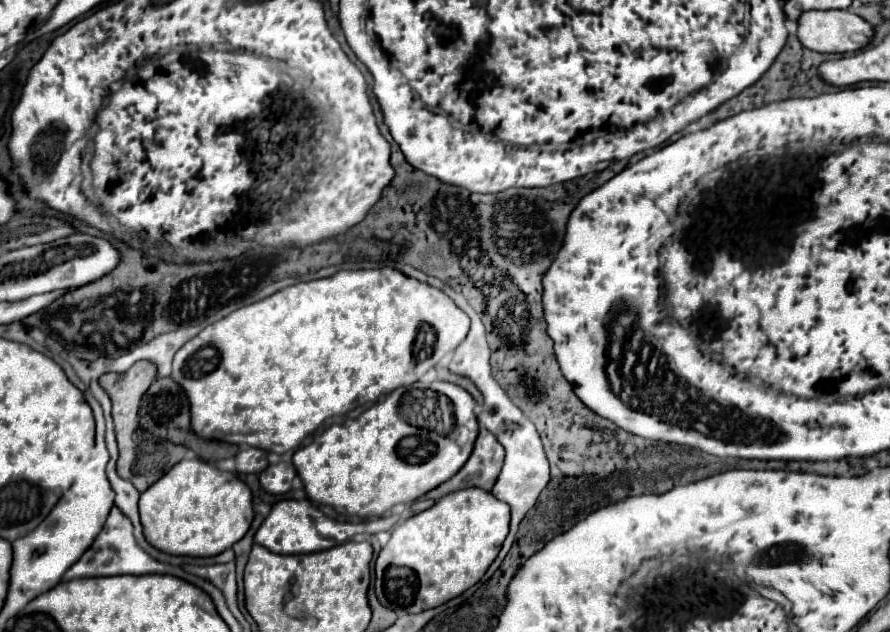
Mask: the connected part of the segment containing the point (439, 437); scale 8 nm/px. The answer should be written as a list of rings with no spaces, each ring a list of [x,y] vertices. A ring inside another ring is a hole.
[[[432,382],[430,388],[396,388],[356,420],[348,418],[344,424],[330,426],[312,444],[298,448],[292,462],[312,502],[332,504],[350,516],[382,516],[394,504],[414,502],[428,490],[440,486],[466,464],[478,438],[474,406],[476,400],[472,394],[452,382]]]

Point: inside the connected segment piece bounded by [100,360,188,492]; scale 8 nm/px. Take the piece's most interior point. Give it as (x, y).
(143, 459)

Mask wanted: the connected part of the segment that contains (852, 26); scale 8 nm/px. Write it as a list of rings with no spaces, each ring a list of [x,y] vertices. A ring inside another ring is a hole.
[[[810,10],[798,20],[798,38],[806,48],[816,52],[834,52],[838,48],[844,48],[844,52],[854,52],[870,44],[874,38],[874,26],[848,10]]]

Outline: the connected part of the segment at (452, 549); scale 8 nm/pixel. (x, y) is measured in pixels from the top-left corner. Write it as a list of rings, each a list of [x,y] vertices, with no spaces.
[[[464,488],[446,494],[432,508],[414,514],[392,530],[392,538],[380,550],[374,564],[380,604],[416,614],[460,596],[474,586],[494,562],[508,536],[508,526],[510,508],[490,492]]]

